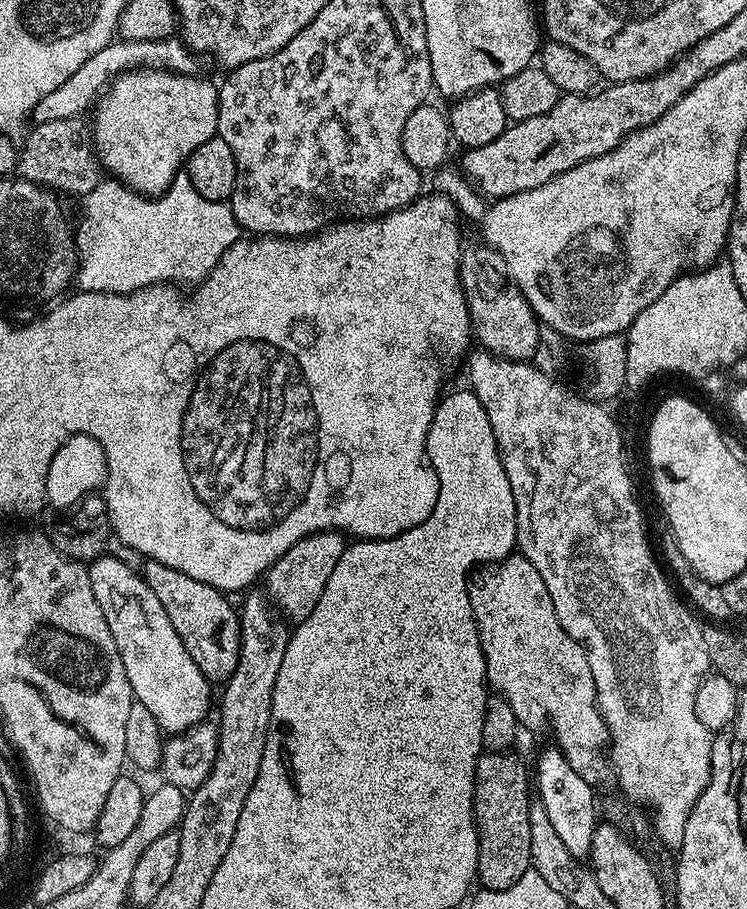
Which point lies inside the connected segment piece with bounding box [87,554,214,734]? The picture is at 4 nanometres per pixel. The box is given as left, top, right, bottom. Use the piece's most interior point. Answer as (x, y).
(163, 677)

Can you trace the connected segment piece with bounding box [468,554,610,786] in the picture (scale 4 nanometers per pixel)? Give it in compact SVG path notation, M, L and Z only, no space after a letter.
M513 554L495 566L485 567L471 573L468 582L468 597L478 626L478 638L482 642L482 654L486 658L486 674L489 689L500 696L514 710L514 718L521 729L540 732L543 728L552 731L555 747L582 774L587 784L599 786L610 776L610 760L606 755L609 747L608 727L596 701L594 674L590 674L588 655L584 647L558 622L550 590L542 582L542 574L534 570L534 562L525 556Z

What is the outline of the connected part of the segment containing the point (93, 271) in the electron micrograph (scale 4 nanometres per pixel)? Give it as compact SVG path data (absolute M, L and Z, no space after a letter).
M187 174L176 176L162 195L153 197L133 192L115 178L104 178L88 196L83 197L82 204L80 225L74 228L78 261L74 284L81 292L137 292L139 288L165 282L195 286L207 278L210 270L218 266L222 254L226 254L226 250L230 250L230 246L242 236L231 203L202 198Z

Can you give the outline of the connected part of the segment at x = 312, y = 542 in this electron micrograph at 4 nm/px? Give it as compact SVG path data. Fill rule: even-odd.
M335 530L315 532L294 542L294 546L290 546L290 550L272 564L266 573L266 595L281 617L299 622L307 618L314 606L318 606L318 598L322 598L326 582L330 582L330 574L334 574L334 566L338 566L345 547L346 540L341 533Z

